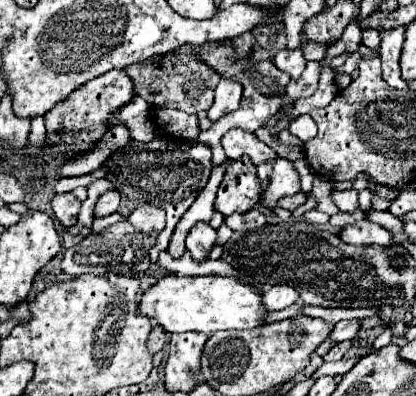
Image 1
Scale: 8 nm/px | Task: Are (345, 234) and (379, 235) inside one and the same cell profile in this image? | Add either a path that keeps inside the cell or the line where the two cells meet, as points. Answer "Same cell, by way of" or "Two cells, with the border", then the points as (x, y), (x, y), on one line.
Same cell, by way of (374, 236)

